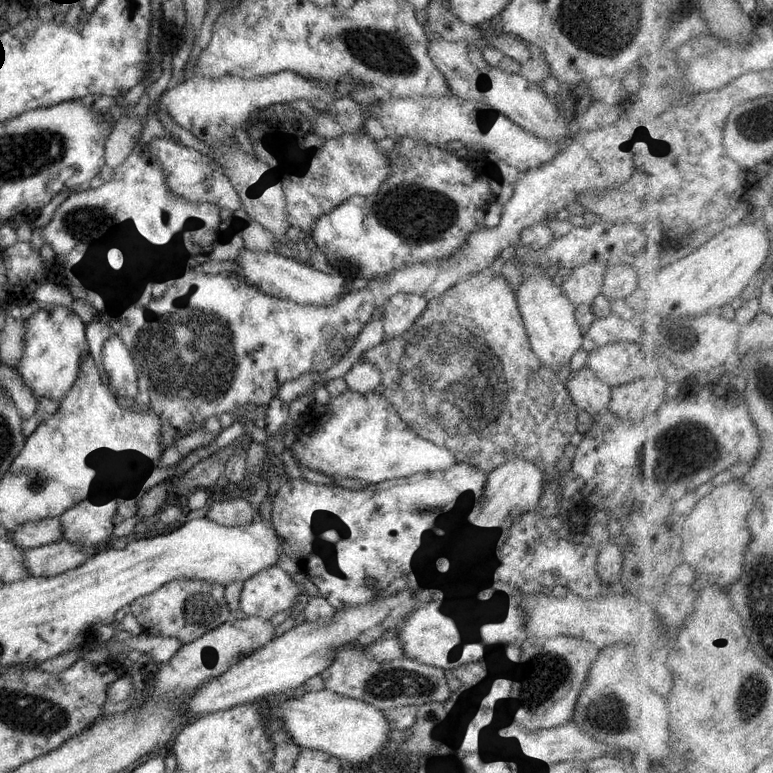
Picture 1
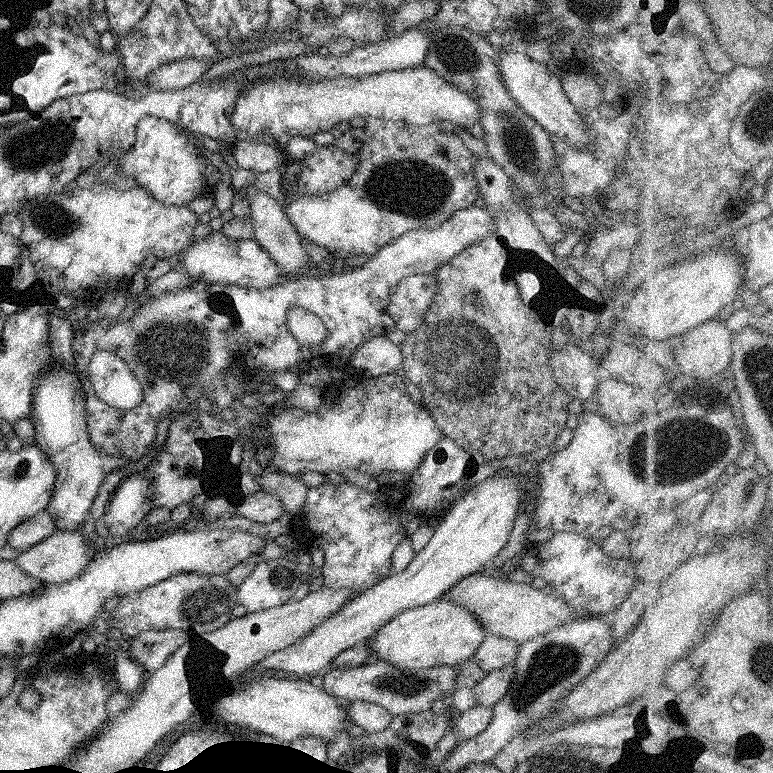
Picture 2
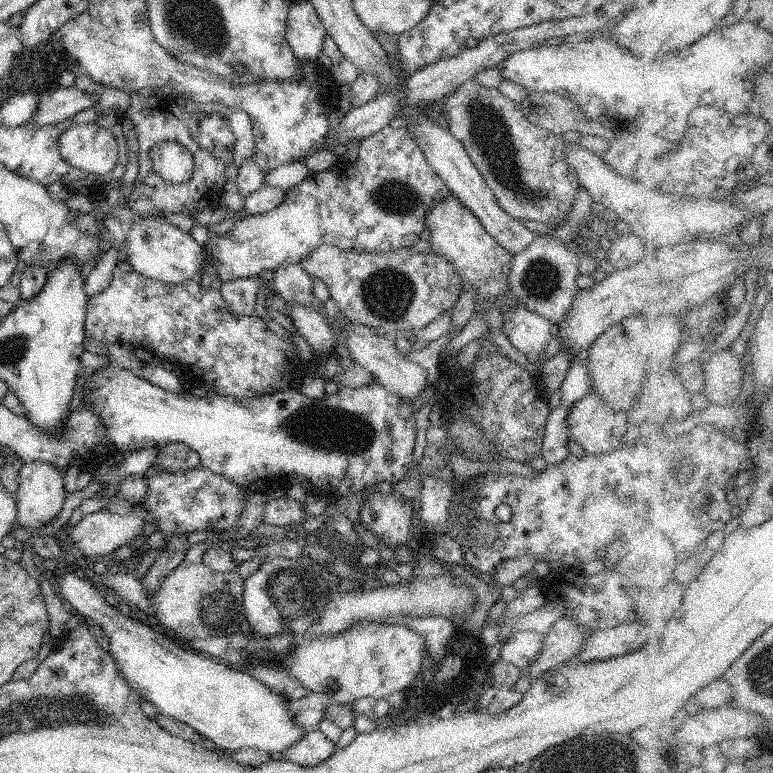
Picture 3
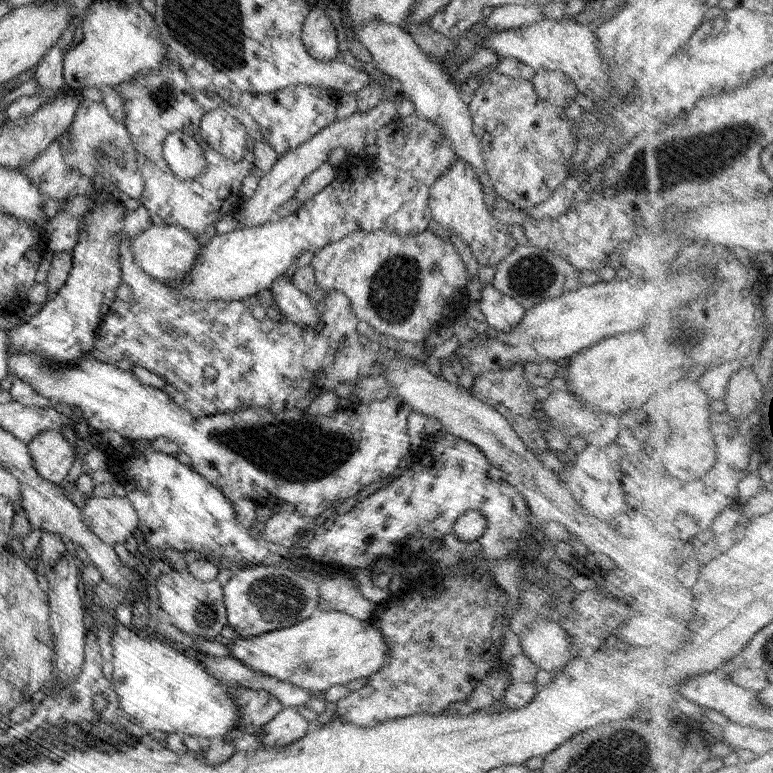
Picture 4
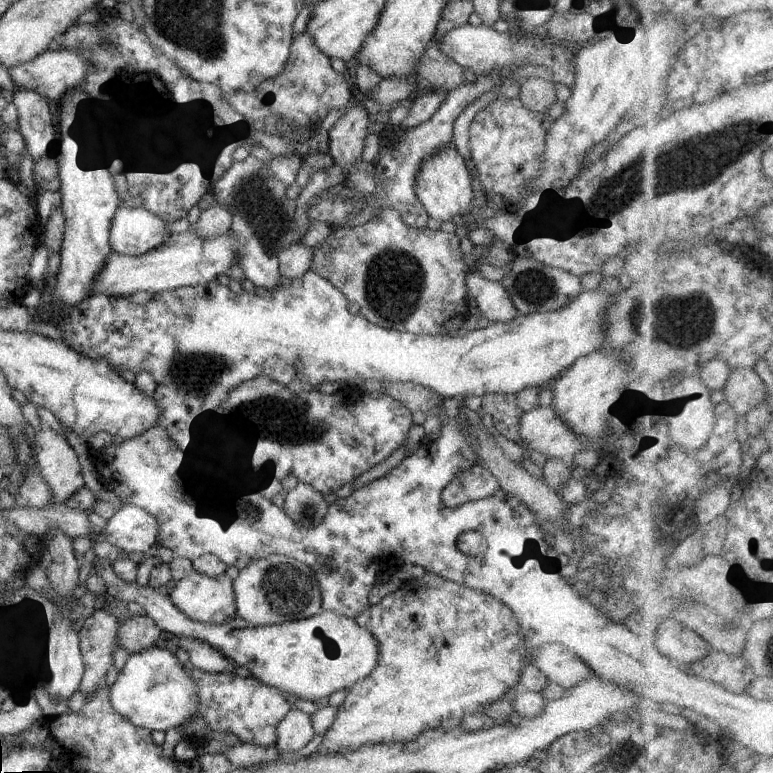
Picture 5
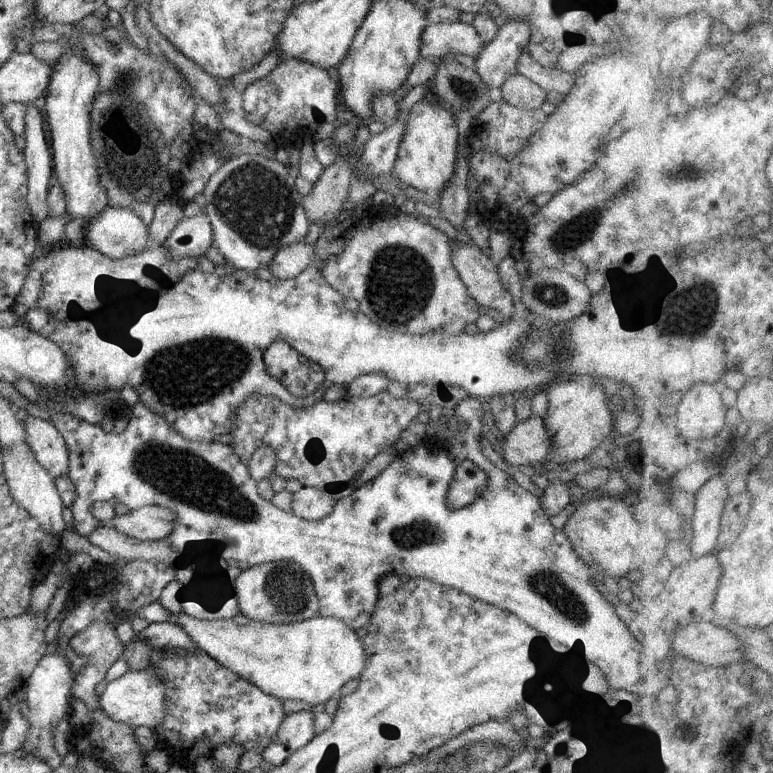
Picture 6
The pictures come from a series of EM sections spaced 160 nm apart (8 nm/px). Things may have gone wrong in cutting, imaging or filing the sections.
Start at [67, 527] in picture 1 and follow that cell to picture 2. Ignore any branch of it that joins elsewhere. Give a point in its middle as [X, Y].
[58, 411]

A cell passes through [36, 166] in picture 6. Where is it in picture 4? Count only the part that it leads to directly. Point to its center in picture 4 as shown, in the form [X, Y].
[49, 74]

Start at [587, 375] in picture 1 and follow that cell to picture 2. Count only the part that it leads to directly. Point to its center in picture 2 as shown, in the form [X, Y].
[574, 369]

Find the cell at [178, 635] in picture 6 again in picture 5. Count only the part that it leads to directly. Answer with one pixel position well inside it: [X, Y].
[203, 657]

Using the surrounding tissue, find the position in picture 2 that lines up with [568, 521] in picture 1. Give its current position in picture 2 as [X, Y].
[568, 517]

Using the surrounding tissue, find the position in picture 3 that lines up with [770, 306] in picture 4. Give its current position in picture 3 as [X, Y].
[759, 295]

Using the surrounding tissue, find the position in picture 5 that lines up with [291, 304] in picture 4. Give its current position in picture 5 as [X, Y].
[281, 288]

